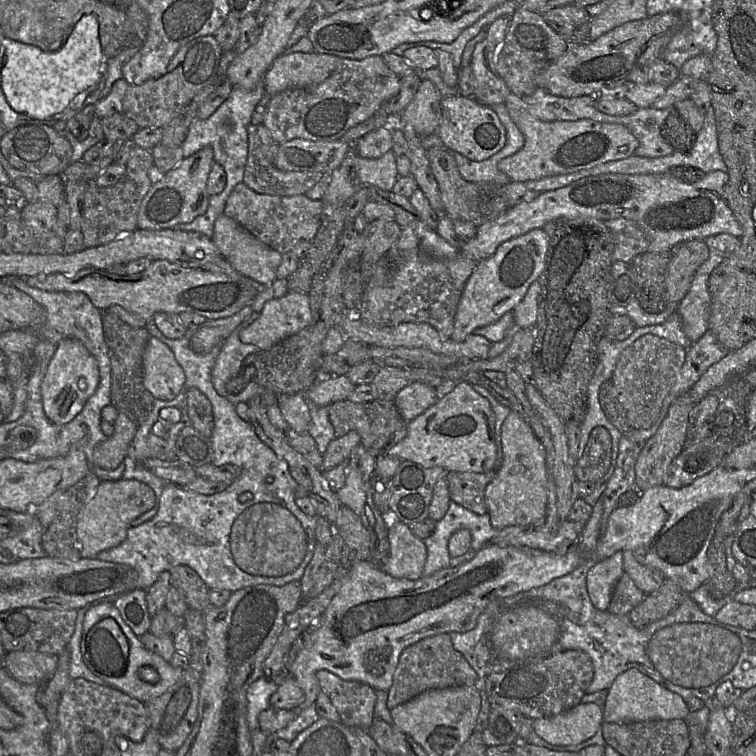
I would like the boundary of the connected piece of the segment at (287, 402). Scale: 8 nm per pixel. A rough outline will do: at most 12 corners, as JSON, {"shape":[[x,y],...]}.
{"shape":[[304,394],[278,396],[291,433],[307,433],[311,425]]}

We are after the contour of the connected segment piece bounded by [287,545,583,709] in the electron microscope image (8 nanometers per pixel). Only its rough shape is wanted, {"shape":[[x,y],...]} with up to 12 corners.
{"shape":[[485,545],[417,580],[358,561],[287,661],[387,691],[402,651],[473,629],[494,599],[569,574],[559,556]]}

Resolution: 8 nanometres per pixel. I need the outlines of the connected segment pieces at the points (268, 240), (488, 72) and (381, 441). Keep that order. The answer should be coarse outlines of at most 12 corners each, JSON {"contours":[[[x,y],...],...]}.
{"contours":[[[244,182],[223,214],[281,254],[311,242],[324,204]],[[510,19],[490,24],[470,65],[473,98],[489,107],[511,93],[495,70]],[[394,400],[329,406],[335,439],[356,431],[374,457],[405,425]]]}

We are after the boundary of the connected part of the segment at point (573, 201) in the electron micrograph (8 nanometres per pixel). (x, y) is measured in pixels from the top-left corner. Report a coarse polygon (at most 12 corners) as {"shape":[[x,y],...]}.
{"shape":[[727,172],[607,173],[477,227],[480,262],[550,221],[626,218],[668,253],[742,228]]}

